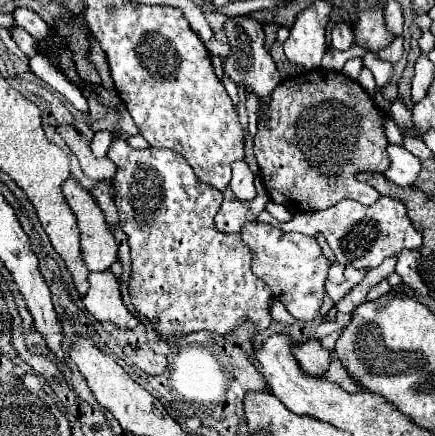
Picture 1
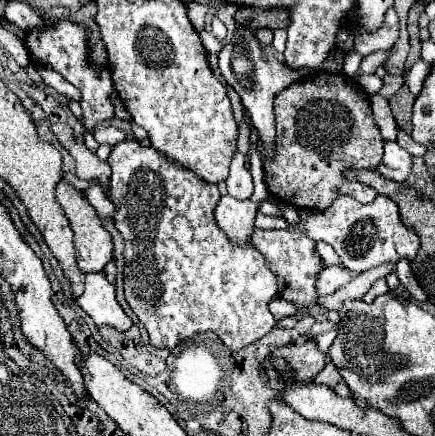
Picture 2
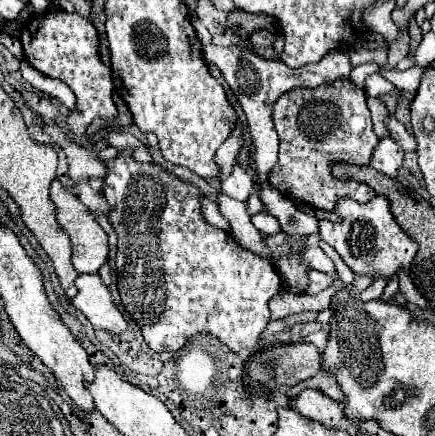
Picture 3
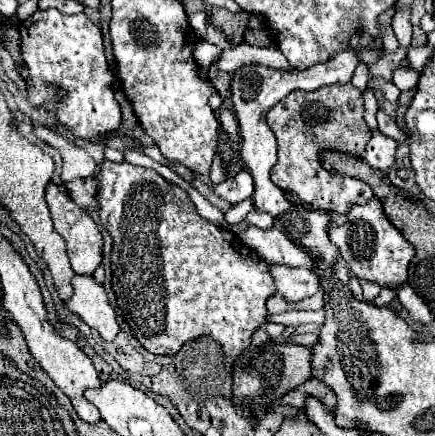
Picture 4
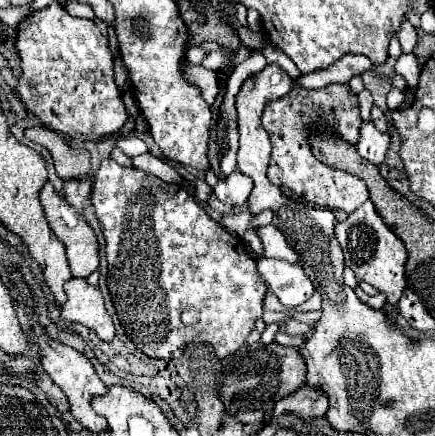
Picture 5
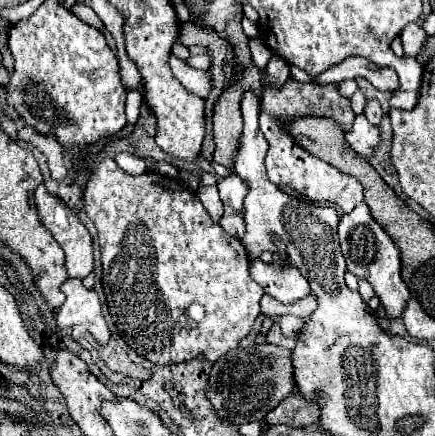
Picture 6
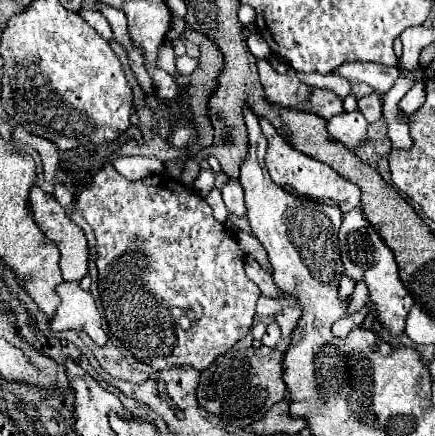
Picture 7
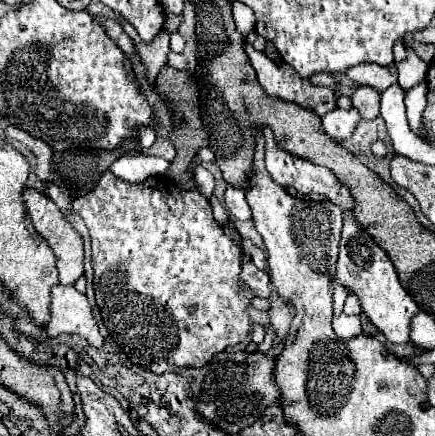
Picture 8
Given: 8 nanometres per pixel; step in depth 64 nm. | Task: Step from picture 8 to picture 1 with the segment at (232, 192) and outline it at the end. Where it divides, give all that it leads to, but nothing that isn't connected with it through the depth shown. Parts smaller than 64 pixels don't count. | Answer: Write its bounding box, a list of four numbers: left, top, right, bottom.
[230,162,256,200]

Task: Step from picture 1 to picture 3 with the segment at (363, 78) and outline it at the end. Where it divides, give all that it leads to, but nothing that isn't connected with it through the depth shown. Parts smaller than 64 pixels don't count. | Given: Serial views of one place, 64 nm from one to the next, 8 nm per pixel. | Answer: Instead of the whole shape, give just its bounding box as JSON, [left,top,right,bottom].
[364,74,394,96]

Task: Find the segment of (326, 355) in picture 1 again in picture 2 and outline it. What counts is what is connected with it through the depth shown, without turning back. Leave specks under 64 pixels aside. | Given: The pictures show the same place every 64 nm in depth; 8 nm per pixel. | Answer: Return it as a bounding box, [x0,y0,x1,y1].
[270,340,326,380]

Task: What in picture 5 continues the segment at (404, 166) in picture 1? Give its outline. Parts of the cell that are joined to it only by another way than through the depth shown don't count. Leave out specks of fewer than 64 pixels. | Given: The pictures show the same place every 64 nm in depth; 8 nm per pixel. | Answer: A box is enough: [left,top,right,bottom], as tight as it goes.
[356,122,390,166]

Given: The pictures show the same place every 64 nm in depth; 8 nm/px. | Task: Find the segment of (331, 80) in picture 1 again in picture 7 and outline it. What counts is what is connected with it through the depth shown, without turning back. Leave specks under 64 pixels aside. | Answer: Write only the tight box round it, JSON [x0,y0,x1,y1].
[258,60,360,214]

